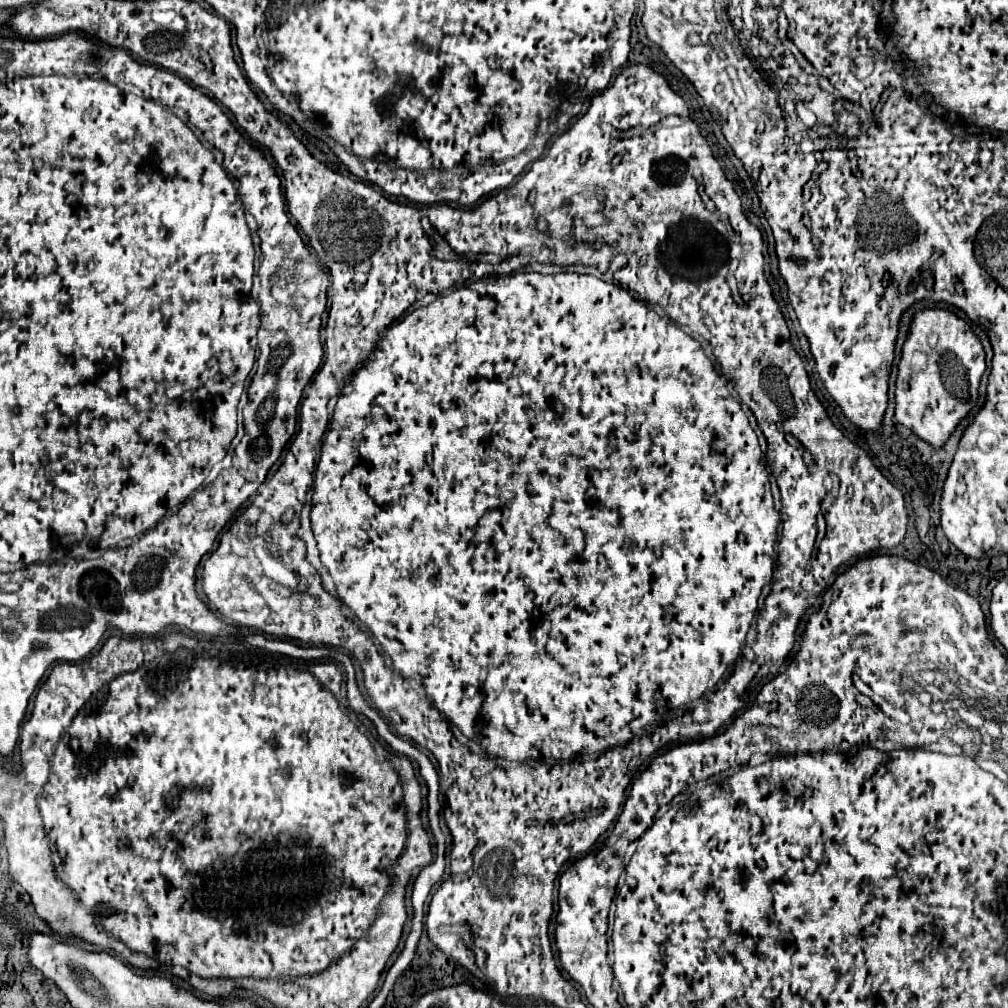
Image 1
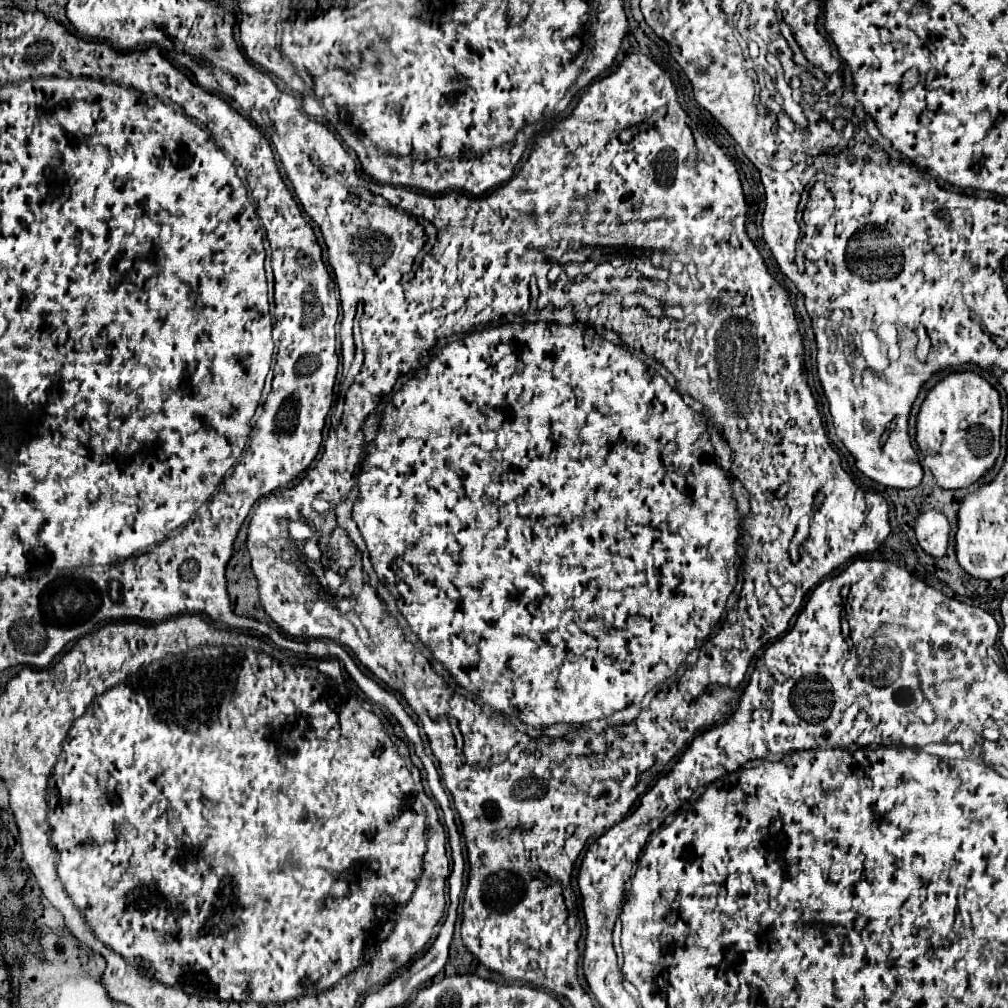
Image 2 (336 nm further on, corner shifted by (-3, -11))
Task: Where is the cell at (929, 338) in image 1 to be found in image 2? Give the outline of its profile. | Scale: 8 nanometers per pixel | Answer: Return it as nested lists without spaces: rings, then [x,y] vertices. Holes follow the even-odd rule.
[[[954,371],[928,391],[916,417],[916,445],[924,465],[942,489],[962,489],[978,481],[994,465],[1000,453],[1000,427],[998,391],[974,371]]]

